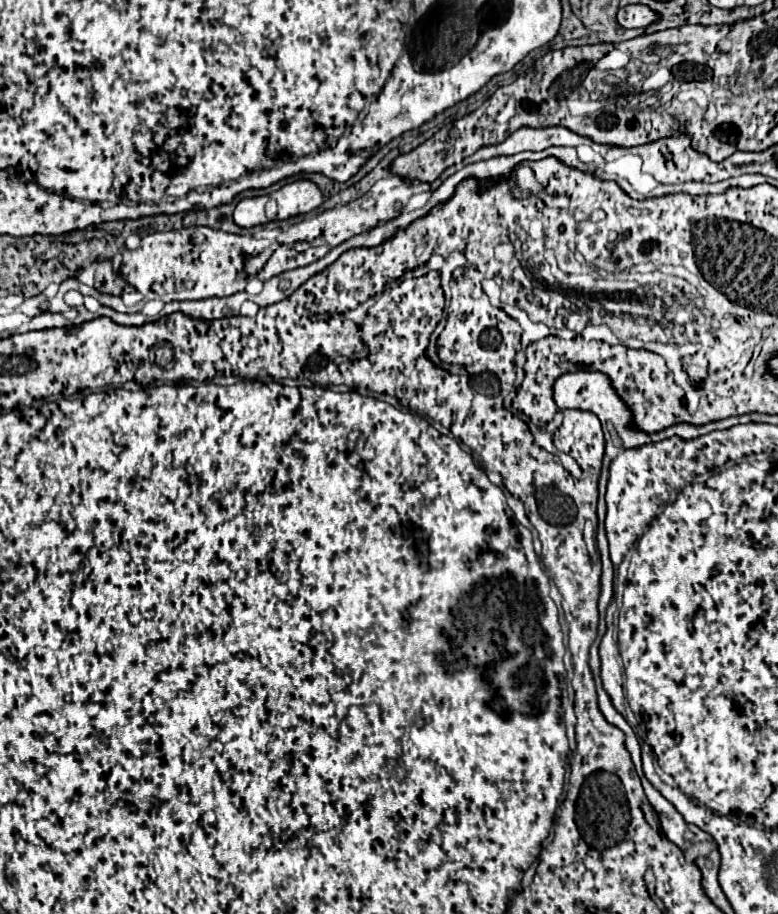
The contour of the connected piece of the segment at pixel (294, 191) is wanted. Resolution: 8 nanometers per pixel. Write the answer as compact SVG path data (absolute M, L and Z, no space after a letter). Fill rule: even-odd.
M299 179L299 181L283 185L275 193L275 199L277 199L277 207L279 207L277 217L289 219L289 217L303 215L303 213L317 209L323 203L323 193L313 181Z

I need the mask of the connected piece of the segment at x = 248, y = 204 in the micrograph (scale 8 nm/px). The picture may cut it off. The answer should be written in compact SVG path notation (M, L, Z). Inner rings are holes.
M265 195L241 199L235 207L233 219L239 227L255 227L267 223L267 217L263 215L265 215Z

